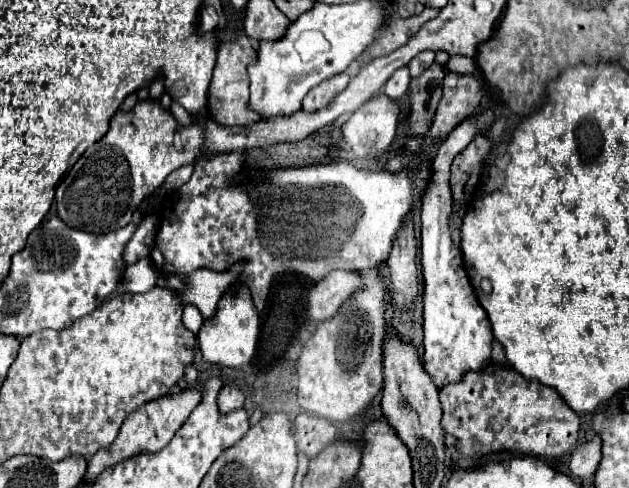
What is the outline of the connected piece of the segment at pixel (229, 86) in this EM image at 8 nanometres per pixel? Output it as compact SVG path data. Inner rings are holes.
M247 36L237 38L235 42L221 44L217 50L217 66L213 72L213 80L209 86L209 102L207 112L213 122L221 126L245 126L251 122L259 122L261 116L249 108L249 76L247 66L257 62L257 50L249 42Z

